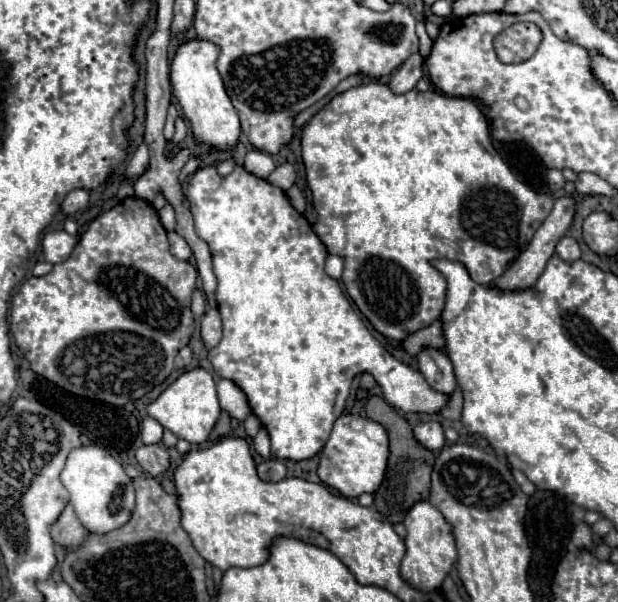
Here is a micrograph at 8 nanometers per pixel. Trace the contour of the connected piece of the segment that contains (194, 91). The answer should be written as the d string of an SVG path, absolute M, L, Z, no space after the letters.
M188 39L182 43L170 65L170 81L174 89L174 97L184 113L184 117L192 123L194 139L202 145L210 145L214 149L234 147L240 137L240 119L238 113L226 95L222 77L216 69L216 59L220 55L220 47L208 39Z

